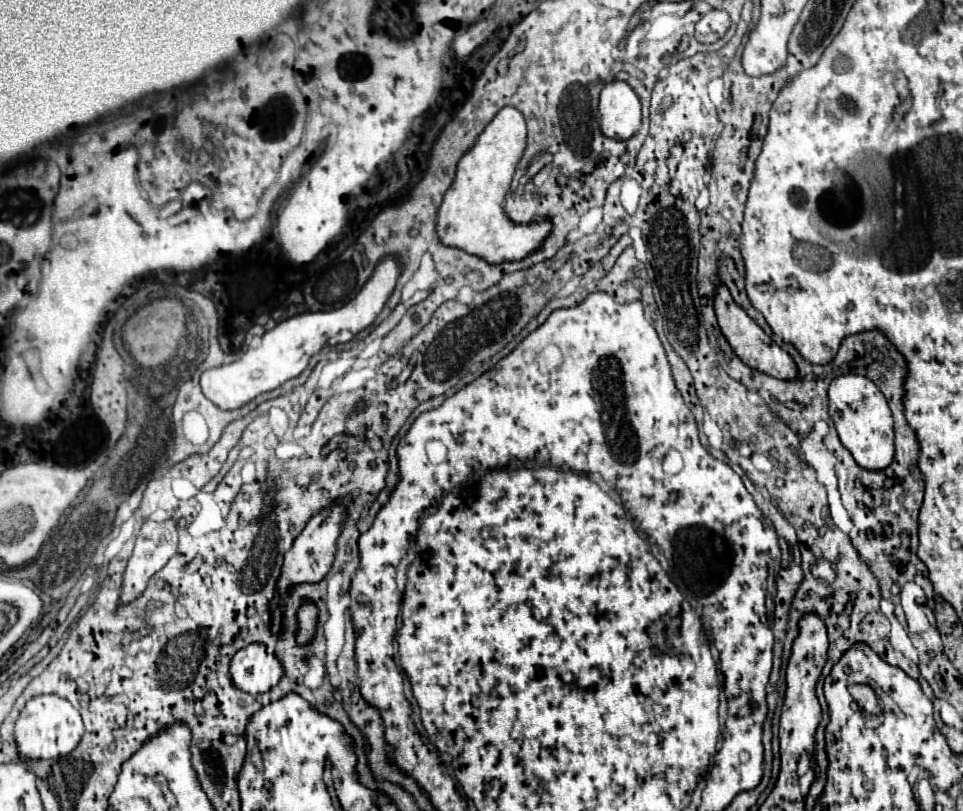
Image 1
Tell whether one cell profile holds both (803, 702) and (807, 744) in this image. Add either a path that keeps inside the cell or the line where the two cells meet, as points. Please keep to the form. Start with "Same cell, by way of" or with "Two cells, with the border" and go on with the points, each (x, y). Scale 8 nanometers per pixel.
Same cell, by way of (805, 722)

